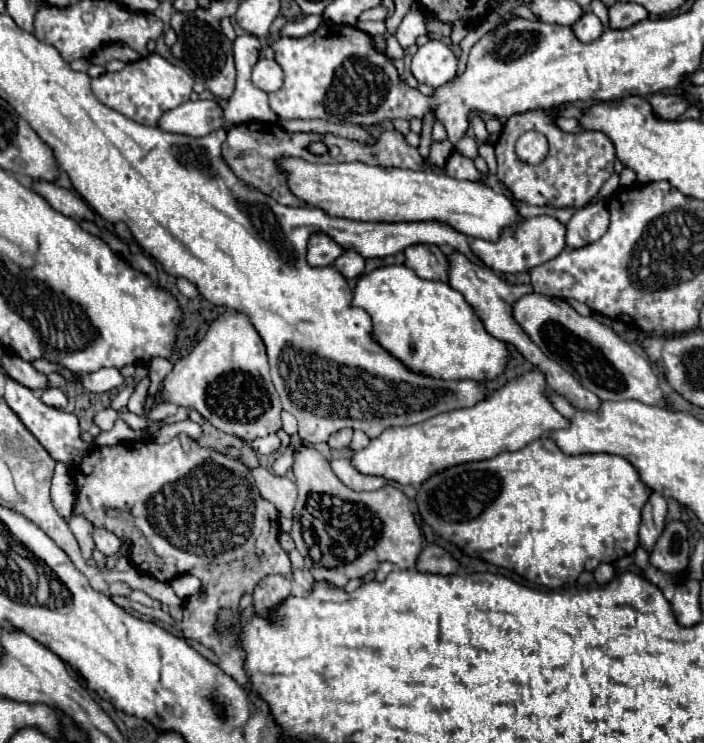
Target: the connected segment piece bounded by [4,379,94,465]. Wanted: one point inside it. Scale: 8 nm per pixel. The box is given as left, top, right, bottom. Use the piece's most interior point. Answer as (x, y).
(58, 431)

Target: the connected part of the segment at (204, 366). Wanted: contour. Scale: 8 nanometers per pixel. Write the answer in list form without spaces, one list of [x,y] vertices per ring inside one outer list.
[[[226,311],[208,327],[190,355],[178,359],[164,379],[168,403],[196,409],[224,433],[252,441],[280,429],[280,397],[270,379],[266,347],[246,313]]]

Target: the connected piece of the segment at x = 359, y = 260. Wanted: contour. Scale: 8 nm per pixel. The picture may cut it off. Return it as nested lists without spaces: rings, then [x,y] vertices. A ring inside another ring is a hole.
[[[344,249],[344,255],[340,255],[334,261],[334,267],[348,279],[358,277],[364,271],[364,257],[358,255],[358,251],[354,249]]]

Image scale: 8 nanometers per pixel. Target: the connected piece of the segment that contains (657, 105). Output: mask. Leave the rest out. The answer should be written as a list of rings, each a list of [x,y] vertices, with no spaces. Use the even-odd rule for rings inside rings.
[[[656,93],[648,101],[652,105],[654,115],[664,119],[664,121],[674,121],[678,115],[682,115],[688,109],[686,99],[680,97],[680,95],[662,95],[662,93]]]

